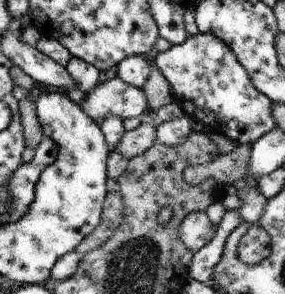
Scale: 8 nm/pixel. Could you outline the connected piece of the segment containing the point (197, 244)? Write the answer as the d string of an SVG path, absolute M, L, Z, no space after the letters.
M205 212L188 214L181 224L181 238L190 250L200 250L216 236L218 224L213 225Z

